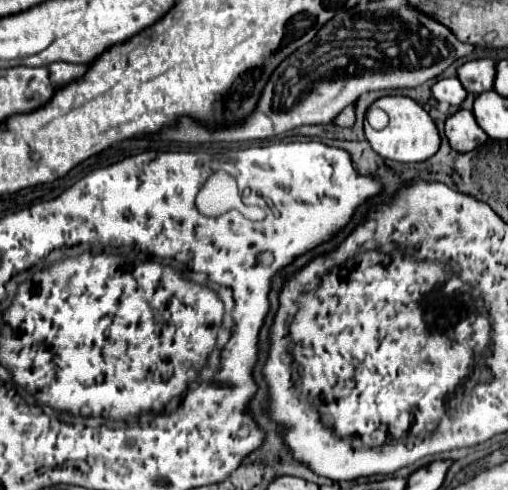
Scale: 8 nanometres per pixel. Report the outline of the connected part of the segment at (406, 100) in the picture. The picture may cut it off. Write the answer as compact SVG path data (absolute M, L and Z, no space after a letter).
M383 95L373 105L389 115L389 125L381 131L375 131L366 121L364 123L365 137L377 155L399 163L413 163L413 161L427 161L437 153L441 143L439 131L429 113L419 103L415 103L411 97L405 95Z

